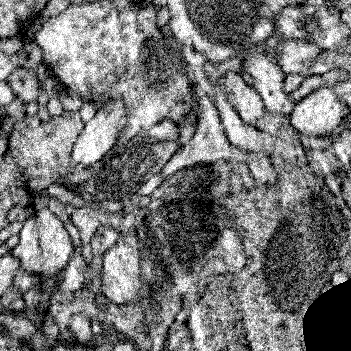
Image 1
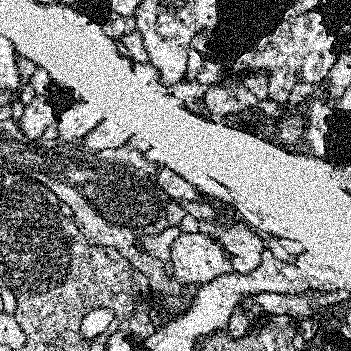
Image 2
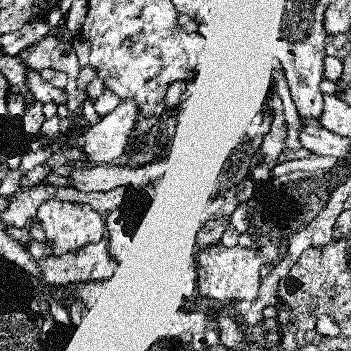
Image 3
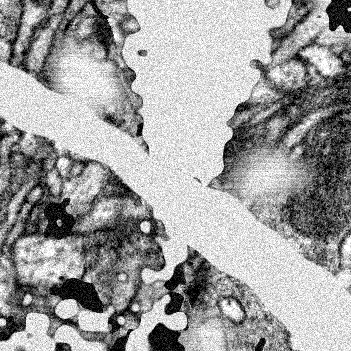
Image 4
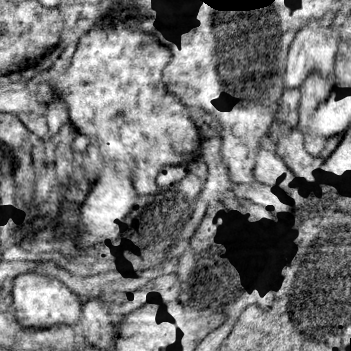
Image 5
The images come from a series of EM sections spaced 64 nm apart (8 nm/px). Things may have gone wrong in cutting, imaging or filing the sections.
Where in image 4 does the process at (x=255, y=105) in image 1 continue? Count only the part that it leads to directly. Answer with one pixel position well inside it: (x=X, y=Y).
(x=290, y=77)

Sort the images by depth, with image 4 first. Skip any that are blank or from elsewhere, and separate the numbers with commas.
4, 2, 3, 5, 1

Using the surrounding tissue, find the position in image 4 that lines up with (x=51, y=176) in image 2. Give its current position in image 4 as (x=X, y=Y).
(x=311, y=112)

